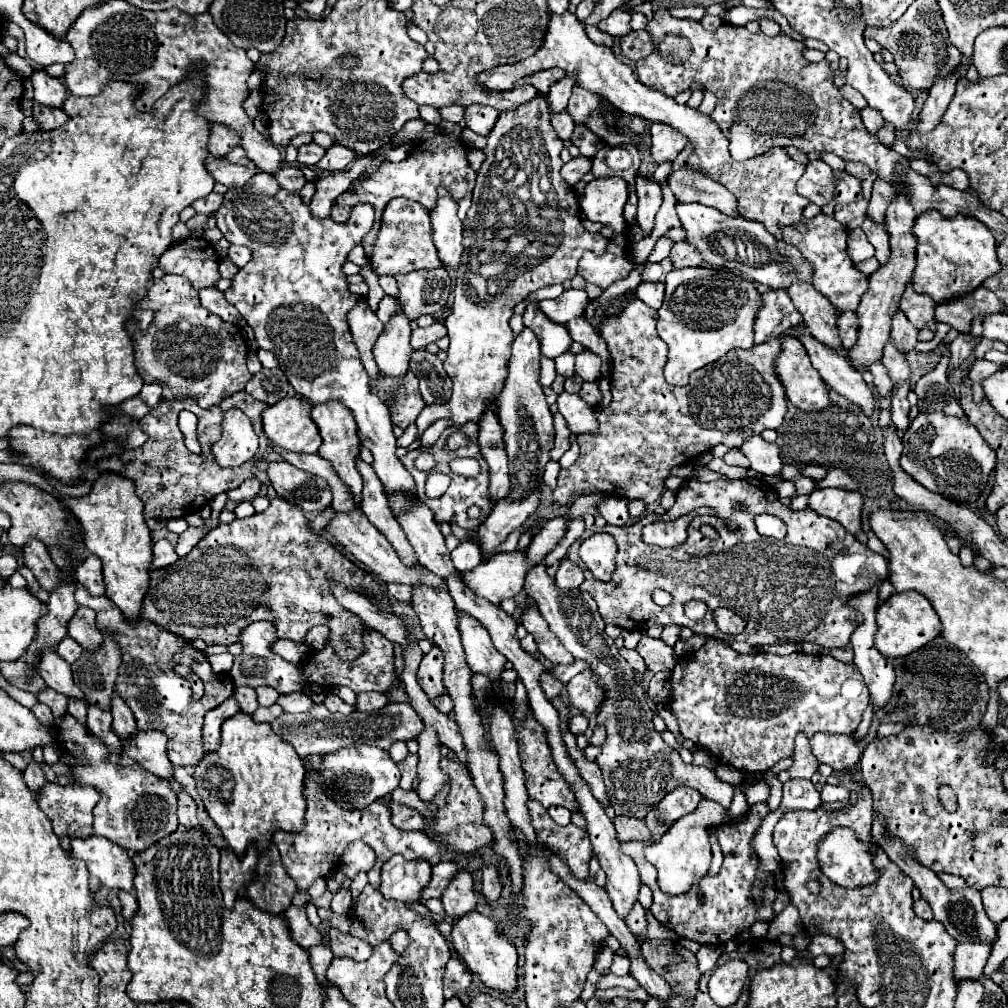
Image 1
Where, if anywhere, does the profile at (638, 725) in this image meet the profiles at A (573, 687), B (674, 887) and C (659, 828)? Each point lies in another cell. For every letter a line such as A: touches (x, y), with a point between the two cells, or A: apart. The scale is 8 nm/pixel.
A: touches (597, 686)
B: touches (716, 800)
C: touches (670, 791)

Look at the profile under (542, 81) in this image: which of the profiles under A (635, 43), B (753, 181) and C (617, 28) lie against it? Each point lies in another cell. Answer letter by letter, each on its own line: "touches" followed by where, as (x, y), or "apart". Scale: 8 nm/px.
A: apart
B: touches (543, 69)
C: apart

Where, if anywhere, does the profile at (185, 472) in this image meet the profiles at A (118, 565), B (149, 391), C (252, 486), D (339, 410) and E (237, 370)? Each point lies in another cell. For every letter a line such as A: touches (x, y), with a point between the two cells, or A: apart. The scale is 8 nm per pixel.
A: touches (135, 488)
B: touches (158, 405)
C: touches (241, 484)
D: apart
E: touches (179, 399)

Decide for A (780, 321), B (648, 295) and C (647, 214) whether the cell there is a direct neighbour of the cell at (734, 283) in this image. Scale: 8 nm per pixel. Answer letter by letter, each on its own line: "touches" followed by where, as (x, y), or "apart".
A: touches (755, 319)
B: touches (663, 296)
C: apart

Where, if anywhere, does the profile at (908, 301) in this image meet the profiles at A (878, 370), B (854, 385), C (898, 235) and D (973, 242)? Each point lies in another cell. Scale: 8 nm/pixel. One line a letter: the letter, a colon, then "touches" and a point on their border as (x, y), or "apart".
A: apart
B: apart
C: touches (902, 293)
D: touches (922, 293)

